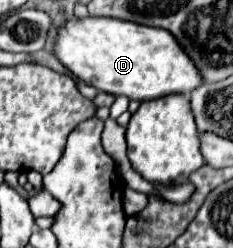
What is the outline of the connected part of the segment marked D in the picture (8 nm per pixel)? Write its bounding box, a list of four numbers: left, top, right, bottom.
[53,16,203,102]

